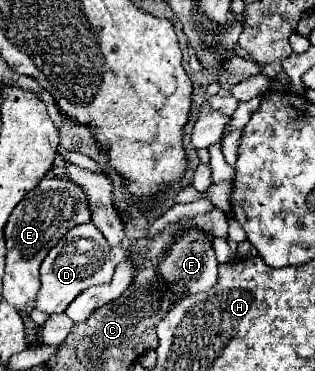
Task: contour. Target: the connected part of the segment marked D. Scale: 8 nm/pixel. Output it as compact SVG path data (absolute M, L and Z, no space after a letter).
M82 223L70 229L56 247L50 249L40 267L40 299L38 307L46 313L64 313L66 307L88 287L110 283L116 265L110 261L110 245L92 223Z

